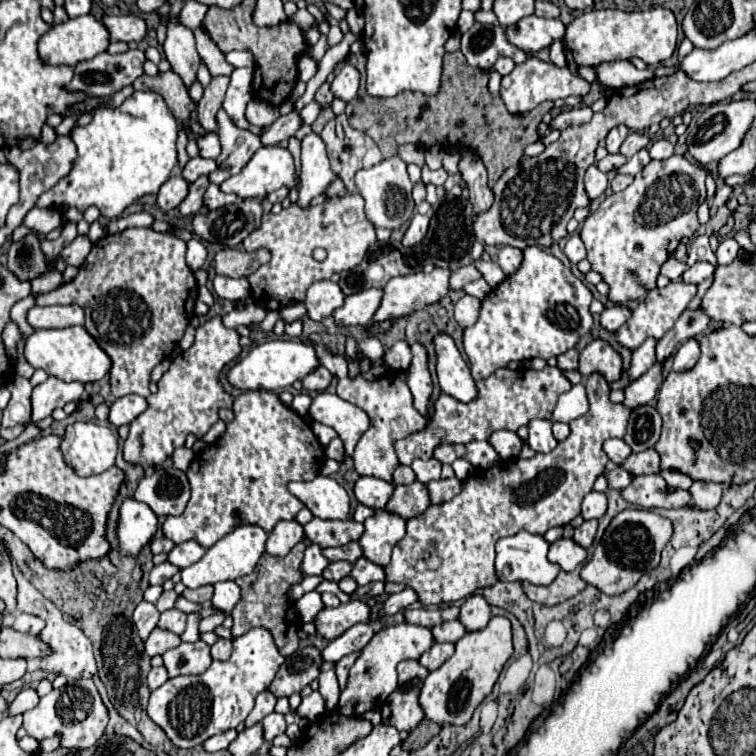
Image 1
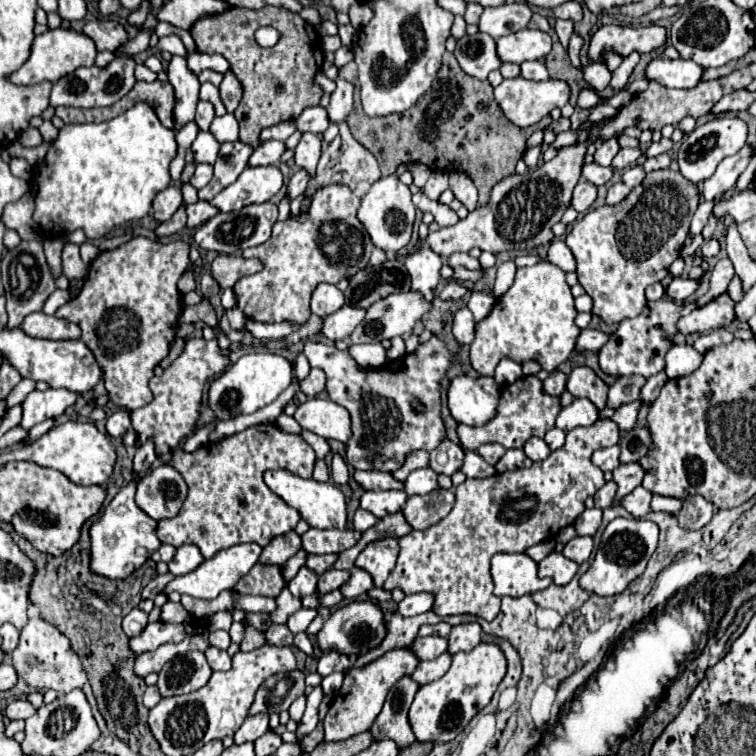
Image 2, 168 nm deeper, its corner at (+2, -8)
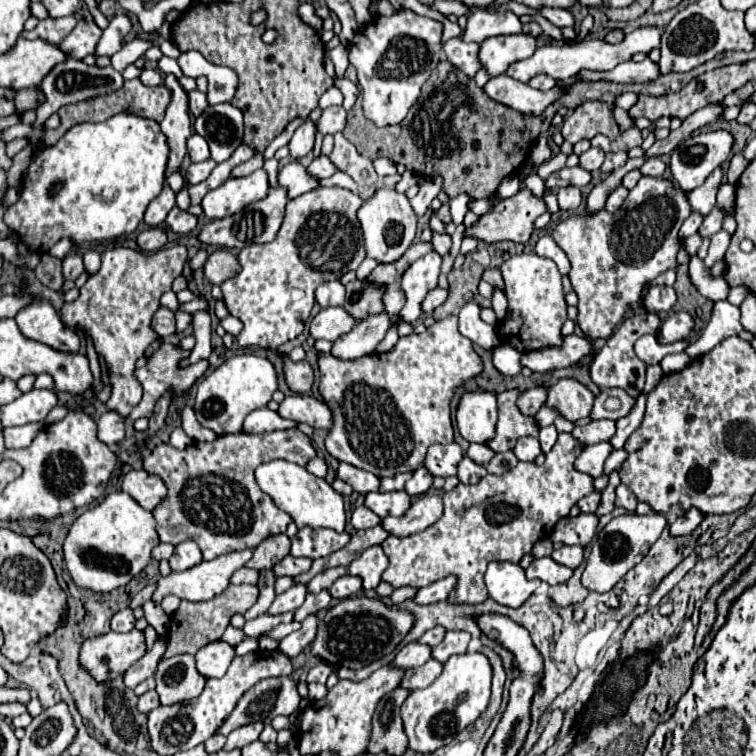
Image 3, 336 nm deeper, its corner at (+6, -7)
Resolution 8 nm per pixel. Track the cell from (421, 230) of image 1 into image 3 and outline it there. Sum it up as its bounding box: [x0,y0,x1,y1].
[398,251,442,323]

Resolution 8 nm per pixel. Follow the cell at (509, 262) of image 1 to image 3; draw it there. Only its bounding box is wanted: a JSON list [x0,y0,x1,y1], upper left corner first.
[492,289,510,323]

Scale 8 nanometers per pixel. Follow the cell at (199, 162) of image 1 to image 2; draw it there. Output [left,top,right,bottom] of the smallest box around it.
[190,164,212,190]

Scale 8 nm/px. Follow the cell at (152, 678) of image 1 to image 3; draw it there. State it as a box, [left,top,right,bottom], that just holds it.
[138,691,160,713]

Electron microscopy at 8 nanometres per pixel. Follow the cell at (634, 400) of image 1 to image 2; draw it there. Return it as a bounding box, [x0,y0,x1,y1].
[612,400,642,430]

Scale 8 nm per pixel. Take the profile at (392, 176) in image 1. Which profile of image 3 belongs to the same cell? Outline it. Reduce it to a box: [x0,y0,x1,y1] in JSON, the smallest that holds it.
[358,187,416,263]

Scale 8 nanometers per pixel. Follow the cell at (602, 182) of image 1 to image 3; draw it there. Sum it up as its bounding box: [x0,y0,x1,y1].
[558,187,582,211]

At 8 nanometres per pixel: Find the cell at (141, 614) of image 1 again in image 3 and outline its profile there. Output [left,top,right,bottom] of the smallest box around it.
[110,607,134,631]

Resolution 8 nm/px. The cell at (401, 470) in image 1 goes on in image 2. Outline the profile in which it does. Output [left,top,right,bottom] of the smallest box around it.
[354,470,404,490]

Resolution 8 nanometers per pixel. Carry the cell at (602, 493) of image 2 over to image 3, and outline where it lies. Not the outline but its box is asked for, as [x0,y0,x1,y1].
[578,491,600,513]

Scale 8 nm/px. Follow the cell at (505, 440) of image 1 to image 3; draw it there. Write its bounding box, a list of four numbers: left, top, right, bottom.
[466,443,494,465]

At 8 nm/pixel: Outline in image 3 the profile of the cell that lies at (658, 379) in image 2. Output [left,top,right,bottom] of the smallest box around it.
[610,395,646,449]

